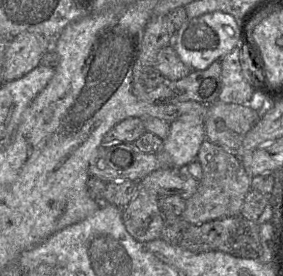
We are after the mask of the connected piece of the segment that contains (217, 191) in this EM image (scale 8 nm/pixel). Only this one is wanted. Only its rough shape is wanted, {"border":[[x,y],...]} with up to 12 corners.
{"border":[[205,139],[203,177],[181,219],[240,215],[252,181],[240,158]]}

